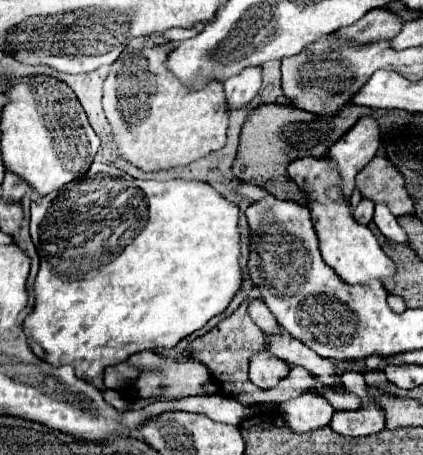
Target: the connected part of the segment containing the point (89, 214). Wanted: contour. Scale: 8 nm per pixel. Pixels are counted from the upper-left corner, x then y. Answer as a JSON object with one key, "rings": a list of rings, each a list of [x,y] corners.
{"rings":[[[104,165],[104,177],[96,177],[96,181],[88,181],[84,185],[84,193],[72,201],[72,209],[60,217],[60,225],[52,225],[48,229],[48,245],[44,249],[36,249],[40,255],[40,271],[34,283],[36,289],[36,305],[34,313],[26,317],[24,331],[28,335],[28,343],[32,351],[48,361],[54,367],[60,365],[72,365],[76,375],[82,379],[88,379],[94,387],[104,389],[102,385],[102,369],[108,365],[116,365],[126,361],[132,353],[140,351],[154,351],[154,349],[170,349],[176,347],[178,341],[188,337],[190,333],[202,329],[212,317],[220,315],[234,295],[242,287],[242,269],[240,269],[240,231],[238,231],[238,205],[222,197],[214,187],[210,187],[204,181],[196,179],[170,179],[170,181],[144,181],[134,179],[122,171],[118,171],[112,165]]]}

